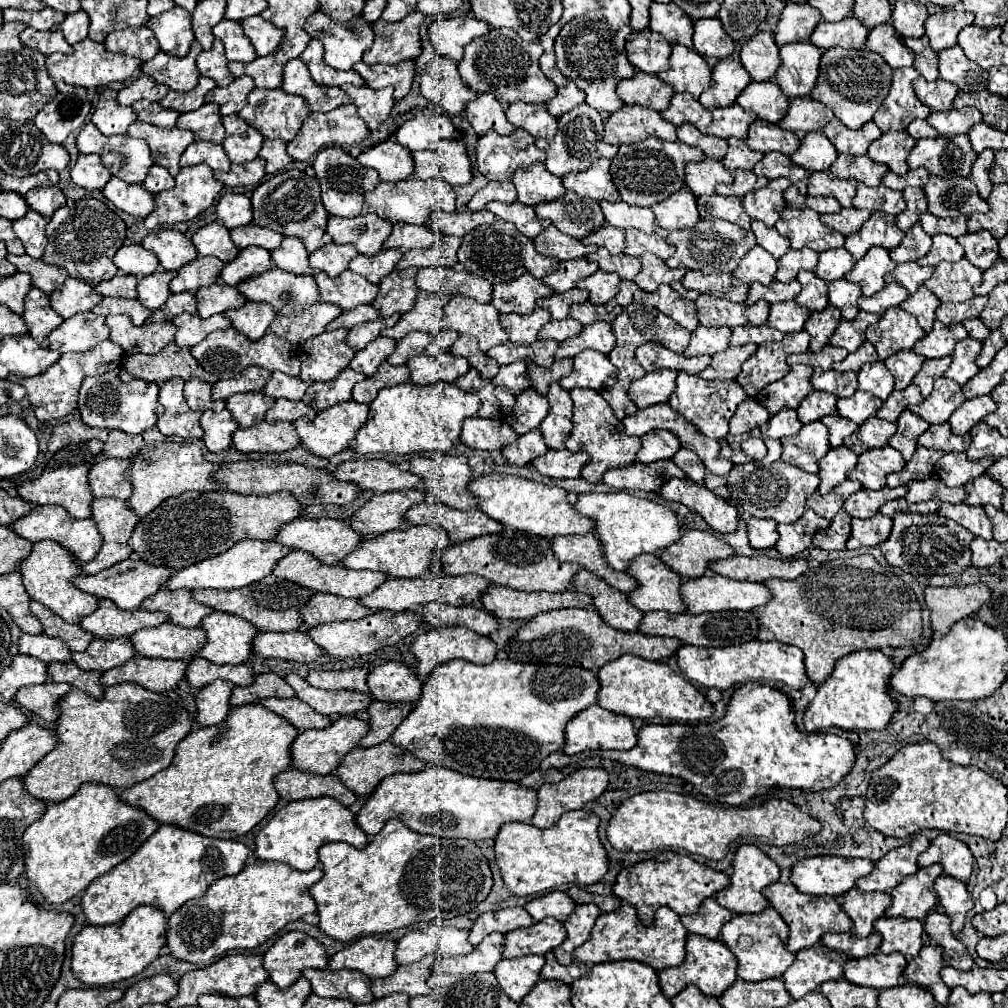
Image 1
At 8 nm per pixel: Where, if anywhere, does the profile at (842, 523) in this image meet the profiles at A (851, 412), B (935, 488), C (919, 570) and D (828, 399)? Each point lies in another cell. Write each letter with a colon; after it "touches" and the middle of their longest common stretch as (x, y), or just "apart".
A: apart
B: apart
C: apart
D: apart

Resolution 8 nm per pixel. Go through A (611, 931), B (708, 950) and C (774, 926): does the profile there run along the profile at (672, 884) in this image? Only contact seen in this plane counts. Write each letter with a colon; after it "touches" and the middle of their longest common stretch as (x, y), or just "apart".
A: touches (654, 913)
B: apart
C: apart

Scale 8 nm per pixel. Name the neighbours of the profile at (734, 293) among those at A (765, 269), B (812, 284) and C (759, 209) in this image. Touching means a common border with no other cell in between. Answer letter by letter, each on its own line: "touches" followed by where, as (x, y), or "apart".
A: touches (740, 279)
B: apart
C: apart

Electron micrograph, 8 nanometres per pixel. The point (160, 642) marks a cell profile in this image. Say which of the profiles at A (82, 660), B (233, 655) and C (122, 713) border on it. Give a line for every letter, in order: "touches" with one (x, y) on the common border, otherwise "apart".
A: touches (132, 644)
B: touches (205, 638)
C: apart

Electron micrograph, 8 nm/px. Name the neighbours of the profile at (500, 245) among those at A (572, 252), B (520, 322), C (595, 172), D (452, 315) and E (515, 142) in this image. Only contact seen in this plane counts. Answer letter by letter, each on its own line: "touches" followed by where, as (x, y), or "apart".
A: touches (540, 252)
B: apart
C: apart
D: apart
E: apart

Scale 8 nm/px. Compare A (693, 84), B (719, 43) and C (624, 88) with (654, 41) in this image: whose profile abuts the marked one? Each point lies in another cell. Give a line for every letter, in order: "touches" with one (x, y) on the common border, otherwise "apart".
A: touches (668, 62)
B: apart
C: touches (646, 72)

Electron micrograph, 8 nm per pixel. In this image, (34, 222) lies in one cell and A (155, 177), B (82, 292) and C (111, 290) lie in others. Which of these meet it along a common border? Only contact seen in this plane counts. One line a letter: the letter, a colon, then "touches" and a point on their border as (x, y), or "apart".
A: apart
B: apart
C: apart

